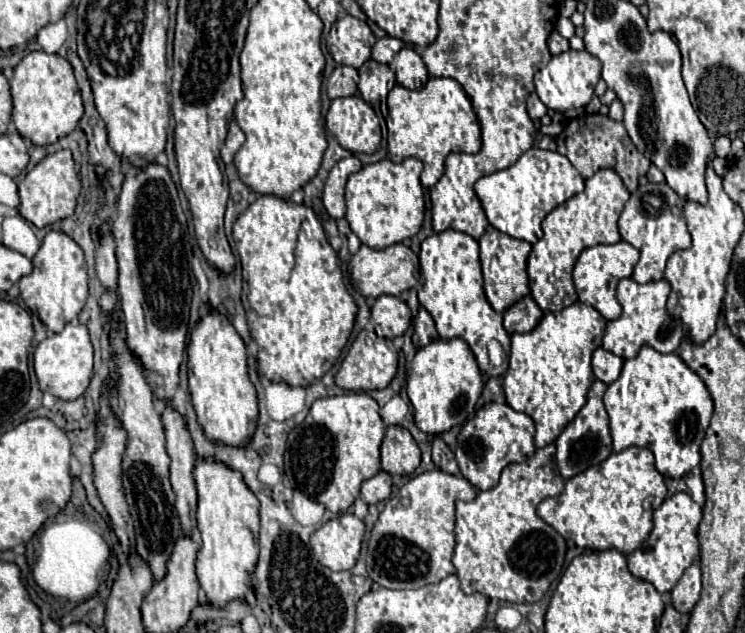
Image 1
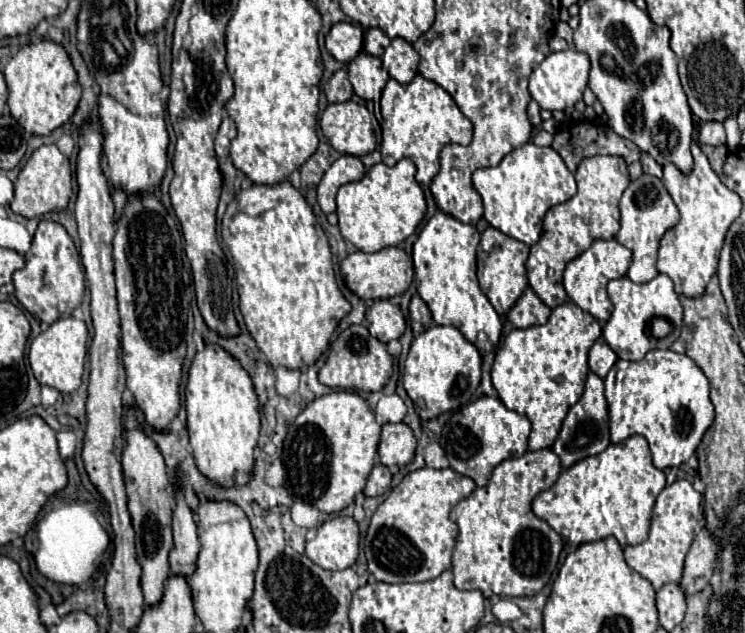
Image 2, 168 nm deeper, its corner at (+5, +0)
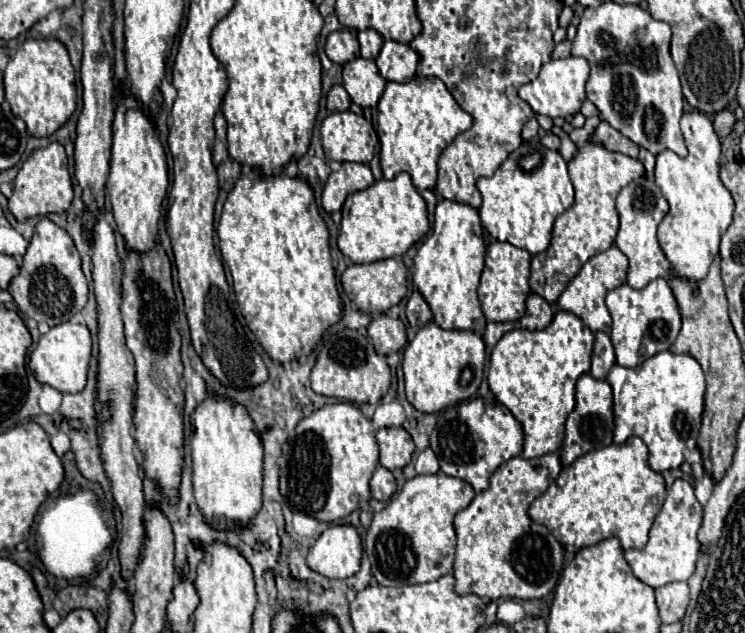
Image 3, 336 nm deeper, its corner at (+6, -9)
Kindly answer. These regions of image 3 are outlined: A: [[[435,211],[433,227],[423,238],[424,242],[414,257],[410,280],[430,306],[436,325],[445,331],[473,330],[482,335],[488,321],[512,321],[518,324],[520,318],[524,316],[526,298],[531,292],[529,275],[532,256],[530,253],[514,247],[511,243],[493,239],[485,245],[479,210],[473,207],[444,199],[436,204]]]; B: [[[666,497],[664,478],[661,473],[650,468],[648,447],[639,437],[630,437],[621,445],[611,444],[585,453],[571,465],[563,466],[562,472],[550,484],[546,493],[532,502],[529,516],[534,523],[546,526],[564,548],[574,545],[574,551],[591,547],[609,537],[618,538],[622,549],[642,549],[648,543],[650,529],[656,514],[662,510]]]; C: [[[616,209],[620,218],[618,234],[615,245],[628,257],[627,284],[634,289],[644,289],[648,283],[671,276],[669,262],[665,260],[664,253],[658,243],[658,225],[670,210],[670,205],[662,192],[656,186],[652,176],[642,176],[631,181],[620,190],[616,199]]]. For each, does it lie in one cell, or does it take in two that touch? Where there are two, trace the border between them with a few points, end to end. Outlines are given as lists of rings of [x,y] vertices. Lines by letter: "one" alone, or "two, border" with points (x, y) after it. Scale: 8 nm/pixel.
A: two, border (486, 245), (483, 268), (479, 276), (476, 294), (483, 315), (488, 320)
B: one
C: one

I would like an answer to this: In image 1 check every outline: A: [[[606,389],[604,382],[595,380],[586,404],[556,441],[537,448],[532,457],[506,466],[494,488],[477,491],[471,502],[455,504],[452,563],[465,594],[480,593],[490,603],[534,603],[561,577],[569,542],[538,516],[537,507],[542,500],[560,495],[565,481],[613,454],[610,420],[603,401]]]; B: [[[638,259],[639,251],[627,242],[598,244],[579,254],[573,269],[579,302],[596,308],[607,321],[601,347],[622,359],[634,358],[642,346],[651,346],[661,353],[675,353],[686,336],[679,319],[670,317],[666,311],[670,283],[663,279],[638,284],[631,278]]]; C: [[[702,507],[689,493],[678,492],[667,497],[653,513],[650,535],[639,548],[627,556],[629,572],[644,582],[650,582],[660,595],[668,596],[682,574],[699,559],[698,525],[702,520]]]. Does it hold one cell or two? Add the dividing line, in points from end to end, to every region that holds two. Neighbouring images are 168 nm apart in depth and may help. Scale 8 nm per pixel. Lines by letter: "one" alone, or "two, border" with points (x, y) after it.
A: two, border (555, 441), (555, 464), (564, 481)
B: two, border (630, 278), (623, 278), (616, 285), (615, 298), (621, 313), (616, 319), (607, 321)
C: one

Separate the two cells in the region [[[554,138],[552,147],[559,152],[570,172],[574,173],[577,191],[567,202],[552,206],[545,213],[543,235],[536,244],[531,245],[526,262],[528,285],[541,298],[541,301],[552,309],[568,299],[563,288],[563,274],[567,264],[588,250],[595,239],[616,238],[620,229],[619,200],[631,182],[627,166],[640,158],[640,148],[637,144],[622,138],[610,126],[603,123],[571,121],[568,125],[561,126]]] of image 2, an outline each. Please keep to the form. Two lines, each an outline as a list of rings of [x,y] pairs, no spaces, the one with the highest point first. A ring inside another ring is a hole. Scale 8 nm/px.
[[[571,121],[568,125],[561,126],[554,138],[552,147],[559,152],[561,159],[565,162],[565,165],[569,168],[571,173],[575,173],[581,159],[589,158],[591,156],[618,156],[623,158],[625,162],[627,162],[627,165],[640,158],[640,148],[637,147],[637,144],[634,144],[631,140],[622,138],[615,133],[610,126],[606,126],[603,123],[593,121]]]
[[[598,155],[581,159],[574,173],[576,194],[545,213],[543,235],[530,247],[526,271],[528,285],[549,308],[555,309],[568,299],[563,288],[567,264],[588,250],[595,239],[616,238],[620,229],[619,200],[631,182],[627,166],[627,162],[618,156]]]

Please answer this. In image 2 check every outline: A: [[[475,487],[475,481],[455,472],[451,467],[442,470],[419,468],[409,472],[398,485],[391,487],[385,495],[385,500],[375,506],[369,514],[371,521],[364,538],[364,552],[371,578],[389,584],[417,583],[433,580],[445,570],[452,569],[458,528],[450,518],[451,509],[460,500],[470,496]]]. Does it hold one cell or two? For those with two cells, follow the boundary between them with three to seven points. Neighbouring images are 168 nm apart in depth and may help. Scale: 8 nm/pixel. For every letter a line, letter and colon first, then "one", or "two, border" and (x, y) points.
A: one

